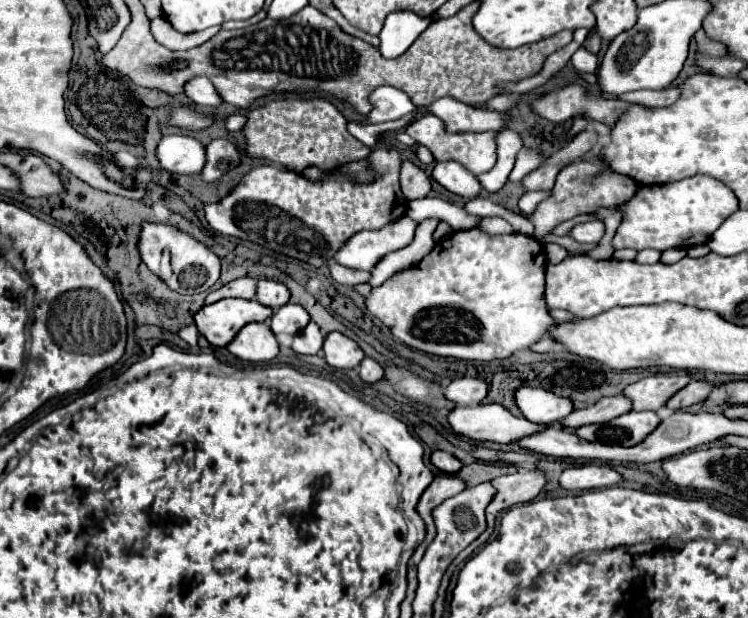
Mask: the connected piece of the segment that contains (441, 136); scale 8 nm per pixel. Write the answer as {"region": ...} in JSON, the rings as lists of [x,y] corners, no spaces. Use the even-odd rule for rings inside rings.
{"region":[[[426,113],[418,119],[414,119],[412,123],[406,125],[406,133],[420,145],[426,145],[434,151],[436,161],[444,161],[444,159],[456,159],[460,163],[464,163],[474,175],[482,175],[486,171],[490,171],[496,165],[496,133],[488,131],[488,133],[446,133],[442,121],[432,115]]]}

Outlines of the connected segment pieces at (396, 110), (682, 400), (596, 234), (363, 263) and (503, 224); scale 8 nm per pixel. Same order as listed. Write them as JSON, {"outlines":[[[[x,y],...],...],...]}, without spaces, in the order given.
{"outlines":[[[[390,85],[376,87],[370,93],[370,103],[372,103],[372,111],[366,115],[366,119],[360,121],[362,125],[396,121],[416,109],[402,89],[396,89]]],[[[694,379],[694,381],[690,381],[684,389],[680,389],[680,391],[666,403],[666,407],[672,409],[672,411],[678,411],[678,409],[686,409],[686,407],[690,407],[690,405],[694,405],[694,403],[702,403],[702,401],[710,395],[710,391],[712,391],[714,387],[716,387],[714,383],[708,383],[708,381],[702,381],[702,379]]],[[[586,221],[586,223],[578,223],[572,227],[570,237],[576,239],[578,243],[590,243],[596,245],[604,235],[604,223],[602,221]]],[[[408,217],[392,221],[378,231],[360,231],[336,253],[334,259],[350,269],[372,271],[384,255],[410,245],[414,231],[416,223]]],[[[482,217],[476,225],[478,229],[482,229],[488,235],[504,235],[504,233],[514,233],[512,225],[508,221],[504,221],[502,217]]]]}

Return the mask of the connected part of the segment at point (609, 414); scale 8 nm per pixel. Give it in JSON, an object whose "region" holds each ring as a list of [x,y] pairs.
{"region":[[[626,395],[602,397],[598,403],[582,411],[572,411],[562,423],[568,423],[568,427],[580,427],[580,423],[608,423],[610,419],[628,413],[630,409],[632,409],[632,401]]]}

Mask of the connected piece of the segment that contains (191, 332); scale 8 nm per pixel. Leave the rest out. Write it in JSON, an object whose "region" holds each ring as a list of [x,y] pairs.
{"region":[[[192,324],[188,327],[183,327],[180,329],[178,332],[178,335],[181,339],[186,341],[189,345],[189,350],[191,352],[197,353],[199,352],[199,347],[198,347],[198,338],[199,338],[199,332],[195,324]]]}

